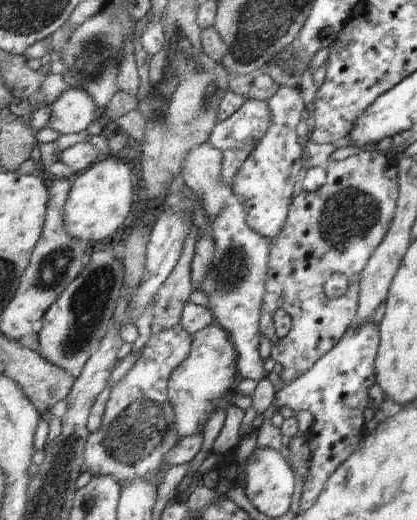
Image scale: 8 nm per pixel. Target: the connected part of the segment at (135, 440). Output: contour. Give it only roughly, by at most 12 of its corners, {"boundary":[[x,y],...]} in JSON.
{"boundary":[[201,228],[155,296],[151,338],[111,388],[85,470],[155,482],[183,440],[171,376],[183,328]]}

